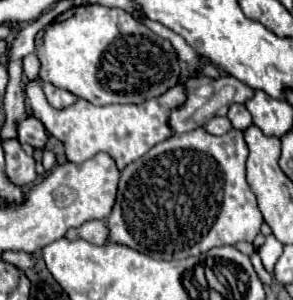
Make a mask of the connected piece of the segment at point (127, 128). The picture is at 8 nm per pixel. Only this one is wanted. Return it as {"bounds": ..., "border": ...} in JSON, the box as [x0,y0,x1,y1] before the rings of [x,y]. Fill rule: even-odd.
{"bounds":[27,76,185,170],"border":[[[179,76],[179,82],[163,92],[157,98],[149,98],[143,104],[109,104],[109,106],[95,106],[87,100],[77,100],[73,106],[65,110],[55,110],[47,104],[45,94],[41,90],[41,80],[27,84],[27,98],[35,110],[35,118],[43,120],[43,126],[65,144],[65,154],[69,162],[85,162],[87,158],[95,156],[97,152],[109,152],[117,162],[117,168],[123,170],[127,164],[139,160],[149,148],[155,144],[171,138],[175,130],[169,126],[171,110],[179,108],[185,98],[185,76]],[[87,140],[95,140],[95,144],[87,146]]]}

